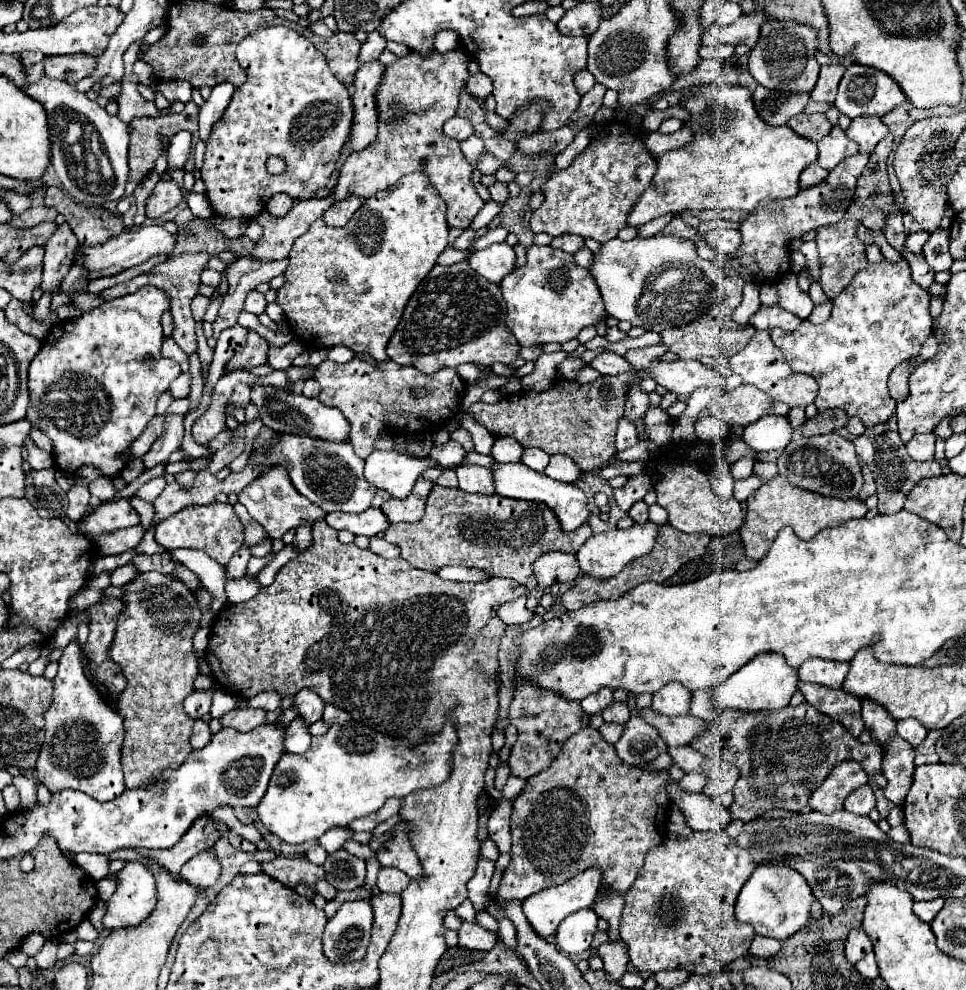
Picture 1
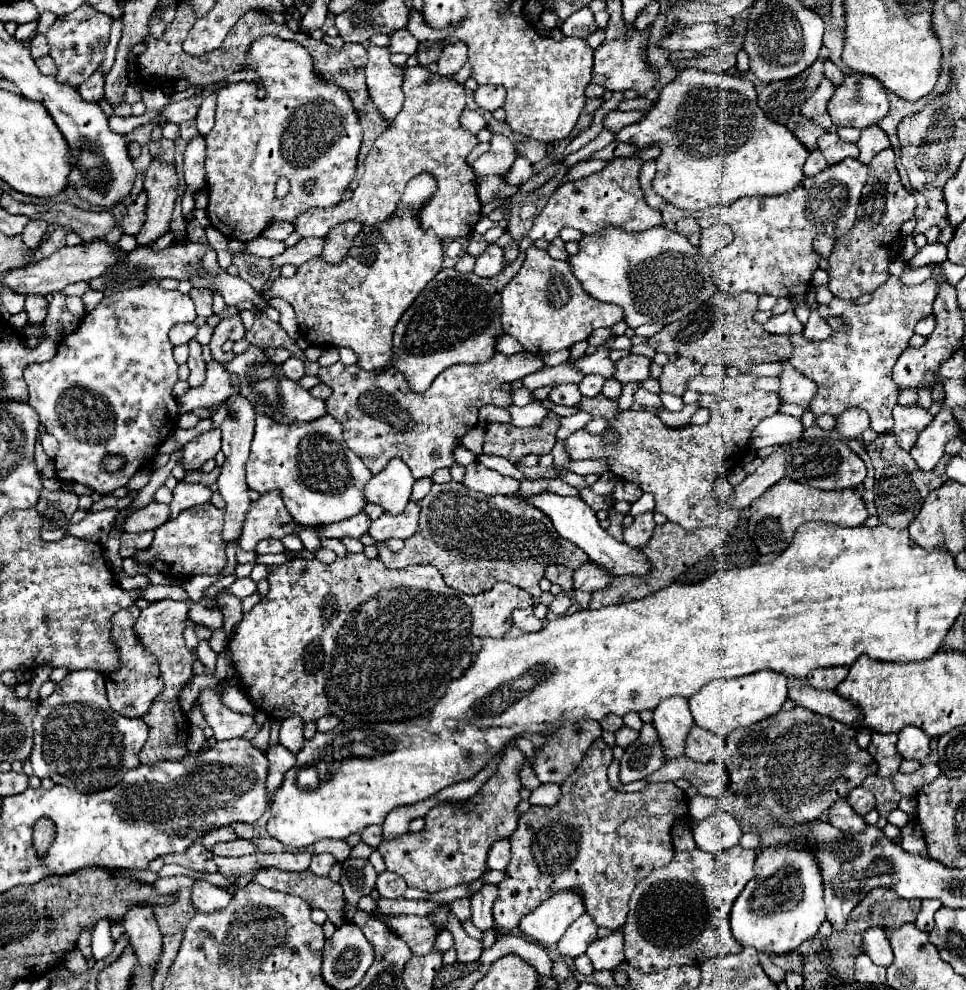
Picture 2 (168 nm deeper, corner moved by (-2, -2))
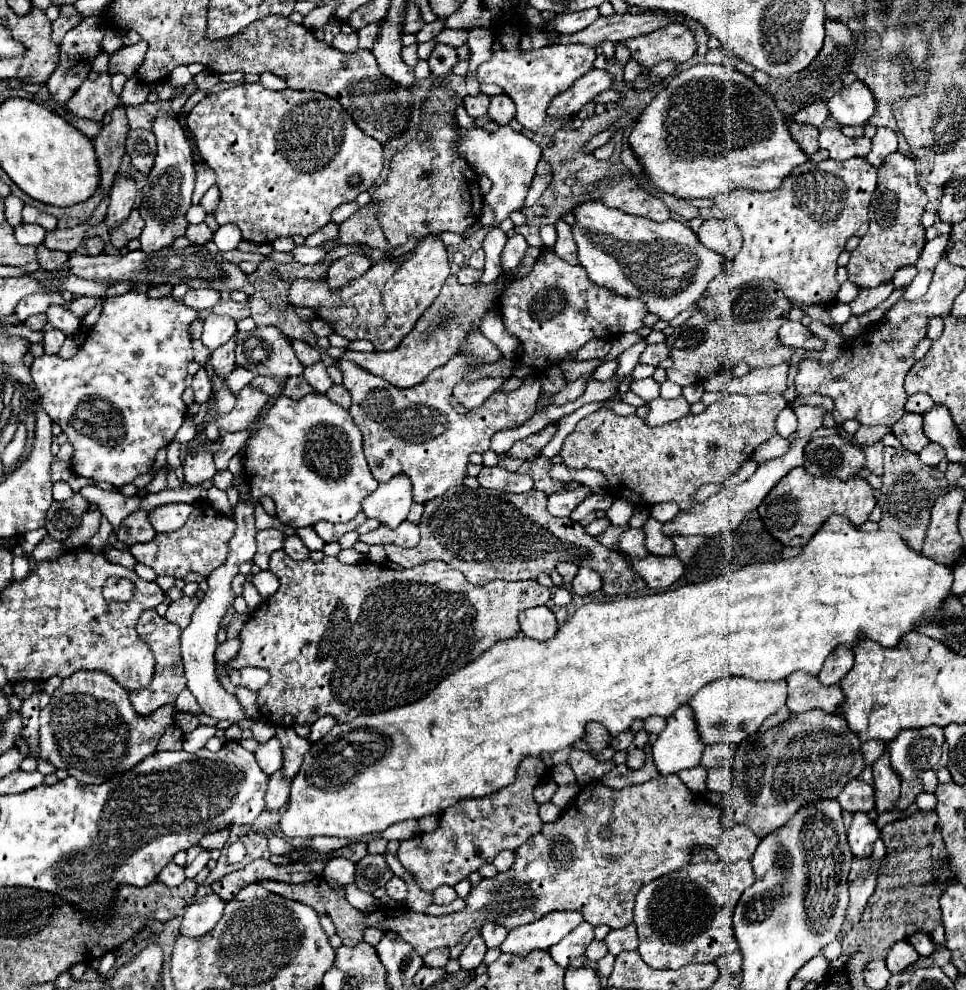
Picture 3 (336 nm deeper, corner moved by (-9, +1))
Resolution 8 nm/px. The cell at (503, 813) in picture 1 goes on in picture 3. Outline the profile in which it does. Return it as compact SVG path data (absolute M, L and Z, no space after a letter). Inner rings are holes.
M499 852L499 856L493 860L493 864L495 864L495 868L497 868L499 872L505 872L505 870L511 868L513 858L515 858L513 852Z

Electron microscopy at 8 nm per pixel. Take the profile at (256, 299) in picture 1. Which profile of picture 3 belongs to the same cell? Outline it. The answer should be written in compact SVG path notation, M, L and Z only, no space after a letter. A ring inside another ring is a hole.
M181 236L175 240L169 248L161 248L159 252L143 252L143 250L133 250L127 254L99 254L99 256L89 256L89 254L71 254L69 256L71 272L79 278L85 280L103 280L109 284L109 290L105 296L115 296L115 294L125 294L129 290L149 286L149 284L187 284L189 288L213 288L213 290L227 290L235 292L241 290L247 296L253 294L253 284L249 282L247 274L241 272L235 264L223 260L221 254L211 254L205 246L191 242L187 236Z

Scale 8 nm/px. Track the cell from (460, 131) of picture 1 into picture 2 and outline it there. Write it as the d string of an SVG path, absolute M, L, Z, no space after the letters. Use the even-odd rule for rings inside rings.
M464 109L464 111L462 111L460 123L462 123L468 131L472 131L472 133L478 133L480 129L486 127L484 117L482 117L478 111L470 111L470 109Z

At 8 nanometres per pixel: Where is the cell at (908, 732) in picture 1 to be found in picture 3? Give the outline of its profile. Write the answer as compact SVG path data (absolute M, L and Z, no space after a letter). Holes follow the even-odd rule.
M913 728L899 732L899 736L887 744L893 770L901 780L915 780L919 770L933 768L939 762L943 740L943 728Z

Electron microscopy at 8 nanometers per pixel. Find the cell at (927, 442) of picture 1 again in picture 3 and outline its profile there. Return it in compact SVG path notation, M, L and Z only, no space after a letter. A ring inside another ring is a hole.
M929 442L929 444L919 452L919 458L921 458L921 462L923 462L923 464L937 466L937 464L945 458L945 452L943 452L943 448L939 448L939 444Z

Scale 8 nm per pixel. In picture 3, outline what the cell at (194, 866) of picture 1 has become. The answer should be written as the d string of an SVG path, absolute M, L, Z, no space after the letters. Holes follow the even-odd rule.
M207 894L201 900L189 904L183 914L181 934L185 936L203 936L207 934L223 916L225 900L217 894Z

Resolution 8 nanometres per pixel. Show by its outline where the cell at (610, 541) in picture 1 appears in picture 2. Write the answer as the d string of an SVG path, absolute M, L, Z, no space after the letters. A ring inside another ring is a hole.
M588 561L588 563L584 563L580 569L574 571L574 587L580 589L580 591L594 593L594 591L604 589L604 587L610 583L612 577L614 577L614 575L612 575L608 569L600 567L598 563Z

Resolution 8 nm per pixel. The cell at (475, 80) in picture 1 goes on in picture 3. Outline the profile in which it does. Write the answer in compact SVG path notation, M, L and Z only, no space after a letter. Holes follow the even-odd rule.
M503 92L497 96L491 96L491 104L489 104L489 116L497 122L497 124L509 124L509 120L515 116L515 104L513 100Z

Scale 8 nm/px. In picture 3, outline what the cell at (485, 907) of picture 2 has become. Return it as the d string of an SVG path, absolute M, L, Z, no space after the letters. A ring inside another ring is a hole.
M483 924L481 936L483 936L487 948L493 948L493 946L501 946L501 942L507 936L507 930L501 924Z

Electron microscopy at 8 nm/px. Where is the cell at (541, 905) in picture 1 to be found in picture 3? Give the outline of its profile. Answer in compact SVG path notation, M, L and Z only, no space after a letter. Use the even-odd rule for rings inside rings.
M549 912L547 916L525 924L523 928L511 930L501 944L501 950L519 956L529 954L531 950L549 950L581 922L583 916L579 916L579 912Z

